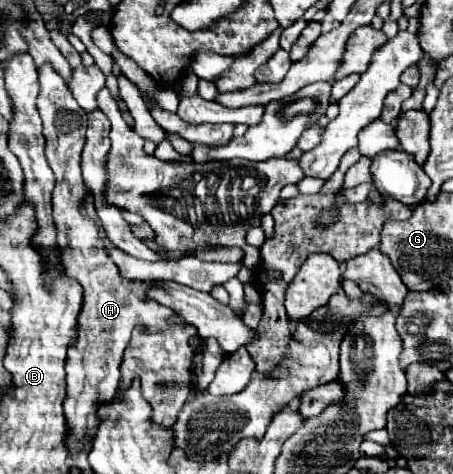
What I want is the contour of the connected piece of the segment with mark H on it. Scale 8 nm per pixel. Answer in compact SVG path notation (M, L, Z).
M50 63L40 65L38 75L38 111L42 117L42 135L46 139L46 159L56 177L52 205L54 223L58 229L58 245L62 249L62 265L66 275L76 279L84 289L84 305L78 315L78 341L68 349L68 395L64 401L64 413L70 427L68 447L70 453L76 453L82 447L82 439L96 433L96 407L100 407L100 403L108 403L108 399L116 395L120 383L120 361L130 341L132 329L136 325L144 325L150 331L162 331L164 327L168 327L168 319L174 315L174 311L146 299L146 291L148 287L152 287L148 281L120 277L118 267L112 263L102 247L98 227L94 225L94 221L80 215L80 203L86 195L80 173L80 153L86 139L88 115L80 109L76 99L70 95L66 81L54 71Z

